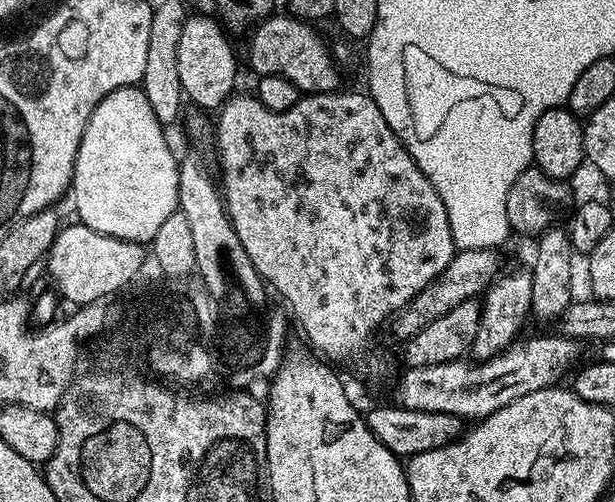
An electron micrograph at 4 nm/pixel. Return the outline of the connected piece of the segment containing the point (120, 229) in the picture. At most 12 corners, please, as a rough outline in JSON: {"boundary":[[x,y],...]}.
{"boundary":[[141,87],[95,106],[74,159],[77,219],[148,242],[180,160]]}

